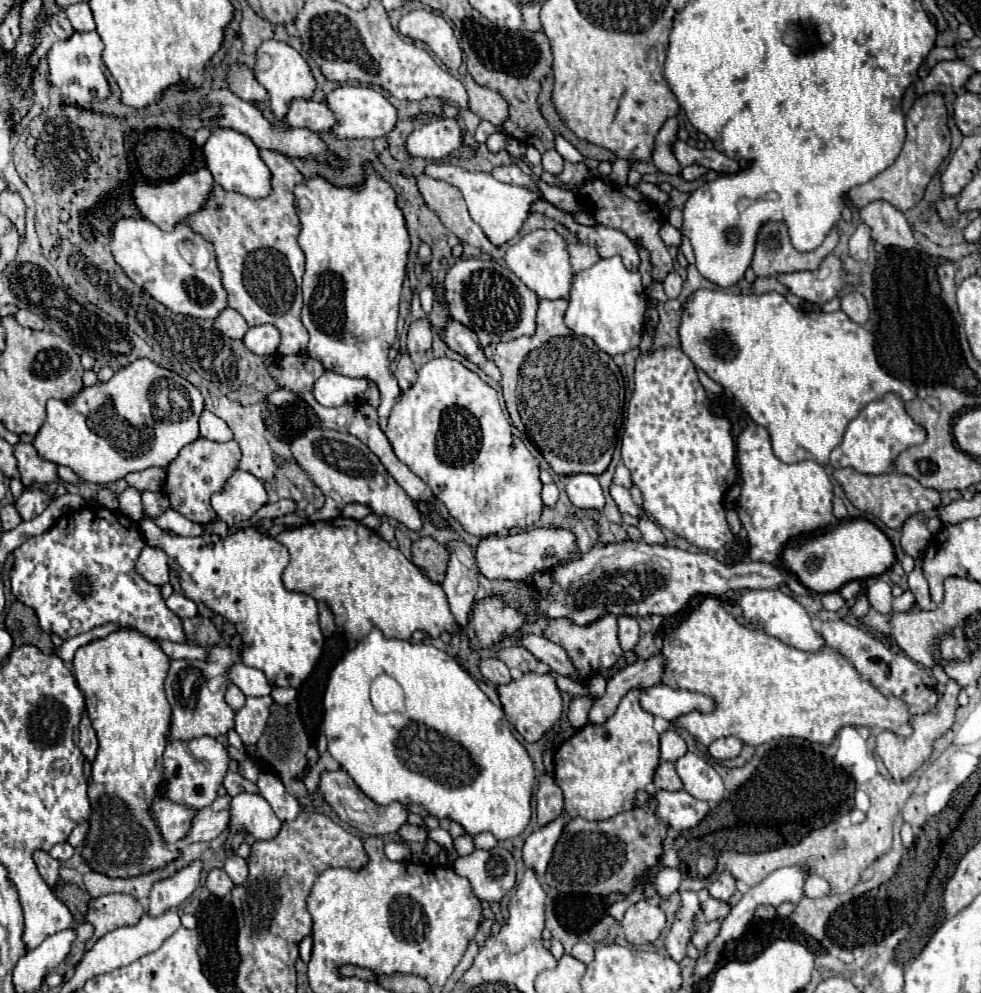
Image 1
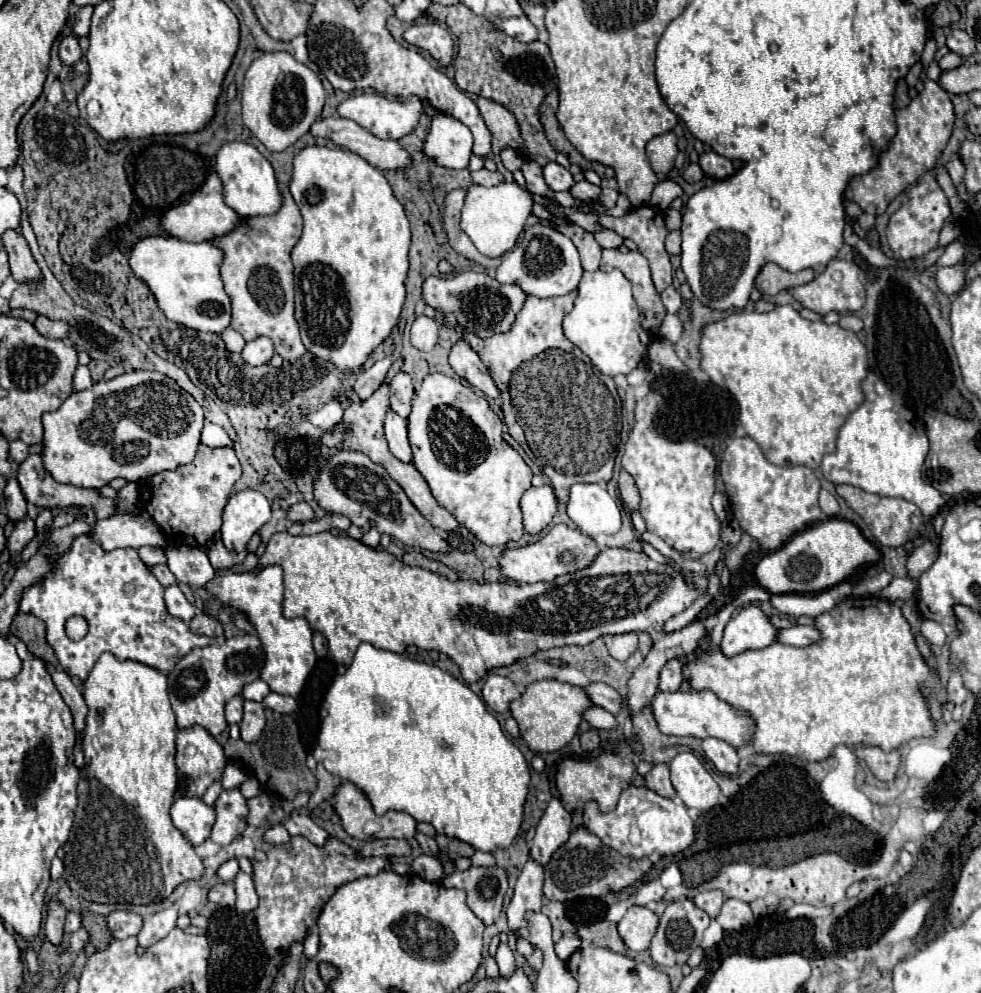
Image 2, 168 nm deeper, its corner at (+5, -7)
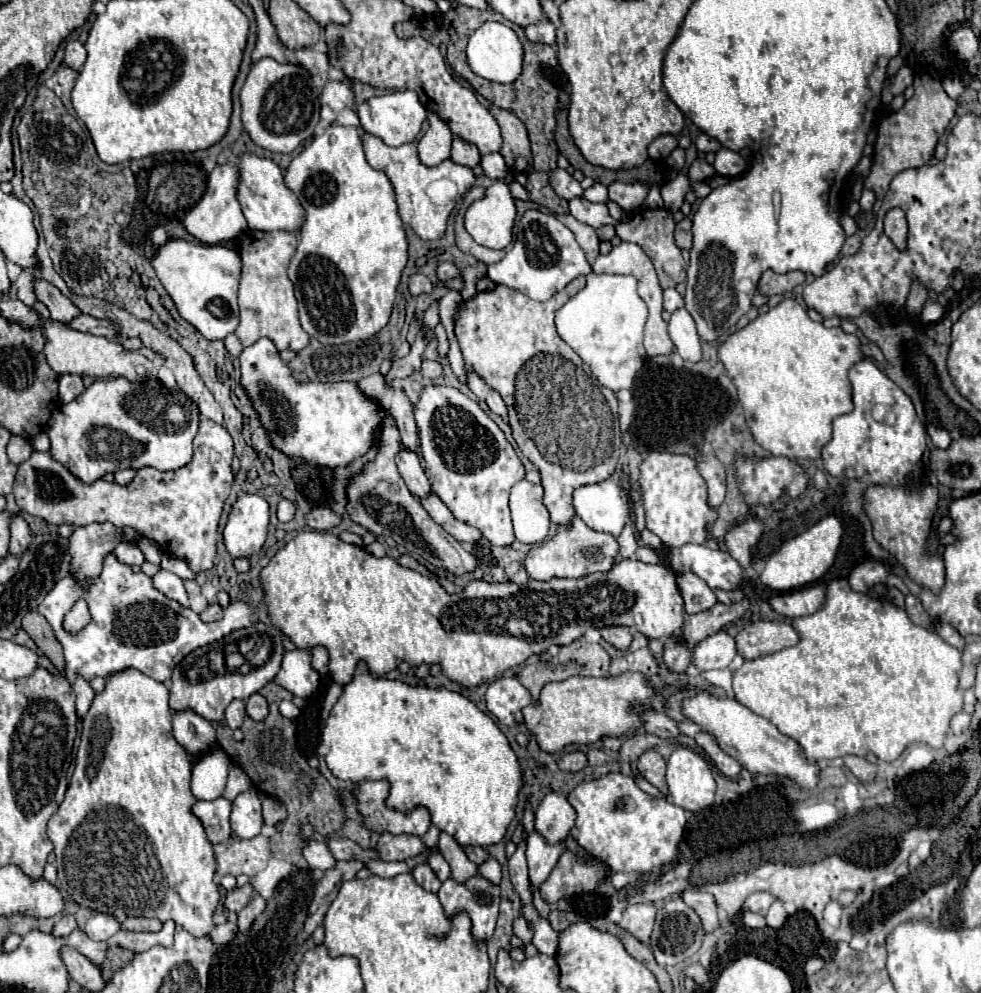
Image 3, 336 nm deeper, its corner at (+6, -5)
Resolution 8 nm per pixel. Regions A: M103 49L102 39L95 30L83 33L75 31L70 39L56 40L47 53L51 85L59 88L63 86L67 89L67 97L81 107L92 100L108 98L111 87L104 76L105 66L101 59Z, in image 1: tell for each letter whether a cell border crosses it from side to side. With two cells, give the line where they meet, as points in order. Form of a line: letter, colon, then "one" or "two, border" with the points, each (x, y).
A: one

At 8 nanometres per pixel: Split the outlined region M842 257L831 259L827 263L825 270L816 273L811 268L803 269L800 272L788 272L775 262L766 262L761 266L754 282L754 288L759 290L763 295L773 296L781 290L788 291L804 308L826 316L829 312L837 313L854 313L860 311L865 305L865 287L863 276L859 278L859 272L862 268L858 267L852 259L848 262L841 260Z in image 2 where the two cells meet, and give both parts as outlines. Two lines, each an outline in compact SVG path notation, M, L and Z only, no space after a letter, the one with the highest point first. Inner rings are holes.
M842 257L831 259L827 263L825 270L820 273L816 273L814 280L802 284L802 286L795 286L788 288L789 294L799 304L802 304L804 308L808 308L813 312L826 316L829 312L837 313L854 313L860 311L865 305L865 287L863 276L859 278L859 272L862 268L858 267L852 259L848 259L848 262L841 260Z
M766 262L761 266L754 282L754 288L763 295L773 296L781 290L788 291L788 288L802 286L814 280L815 270L811 268L803 269L800 272L788 272L775 262Z

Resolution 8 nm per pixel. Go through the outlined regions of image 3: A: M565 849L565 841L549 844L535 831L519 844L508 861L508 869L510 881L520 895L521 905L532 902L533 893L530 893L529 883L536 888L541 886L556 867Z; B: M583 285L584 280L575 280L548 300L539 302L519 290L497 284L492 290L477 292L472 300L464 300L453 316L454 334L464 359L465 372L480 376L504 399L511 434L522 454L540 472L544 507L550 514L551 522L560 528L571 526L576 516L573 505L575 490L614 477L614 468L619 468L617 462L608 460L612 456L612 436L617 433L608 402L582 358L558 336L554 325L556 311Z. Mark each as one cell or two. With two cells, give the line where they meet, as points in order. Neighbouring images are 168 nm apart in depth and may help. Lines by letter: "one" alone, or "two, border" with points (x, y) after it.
A: two, border (525, 842), (524, 855), (529, 882)
B: one

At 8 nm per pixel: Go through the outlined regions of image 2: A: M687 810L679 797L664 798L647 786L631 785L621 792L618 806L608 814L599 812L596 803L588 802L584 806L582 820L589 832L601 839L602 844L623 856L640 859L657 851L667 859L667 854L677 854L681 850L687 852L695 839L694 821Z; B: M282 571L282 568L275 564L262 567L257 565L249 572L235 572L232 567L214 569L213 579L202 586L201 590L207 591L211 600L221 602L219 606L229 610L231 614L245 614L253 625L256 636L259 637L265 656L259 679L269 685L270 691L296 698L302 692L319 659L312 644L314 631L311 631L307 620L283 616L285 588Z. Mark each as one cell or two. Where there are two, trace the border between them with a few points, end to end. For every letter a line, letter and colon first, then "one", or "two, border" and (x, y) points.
A: one
B: one

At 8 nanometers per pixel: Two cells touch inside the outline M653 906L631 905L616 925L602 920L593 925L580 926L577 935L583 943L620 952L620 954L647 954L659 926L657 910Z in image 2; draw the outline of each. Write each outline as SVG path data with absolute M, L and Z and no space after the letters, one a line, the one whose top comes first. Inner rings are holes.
M631 905L616 925L618 936L625 943L629 954L637 955L634 952L647 954L659 926L657 910L653 909L653 906Z
M602 920L593 925L580 926L577 935L583 943L620 952L620 954L629 954L625 943L618 936L616 924L610 921Z

